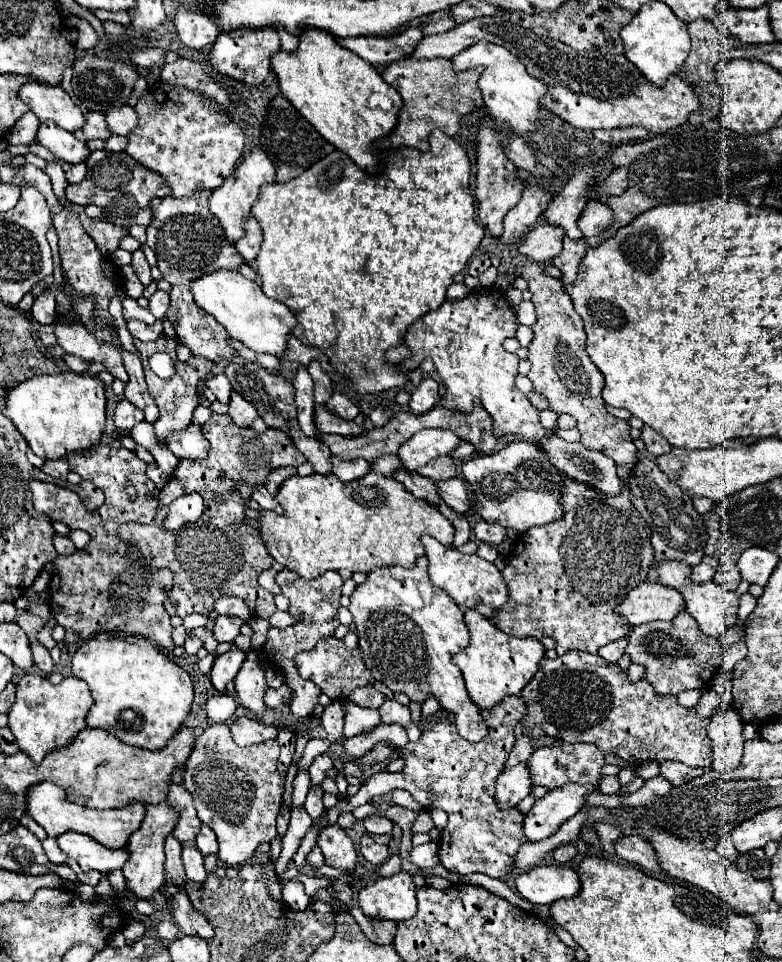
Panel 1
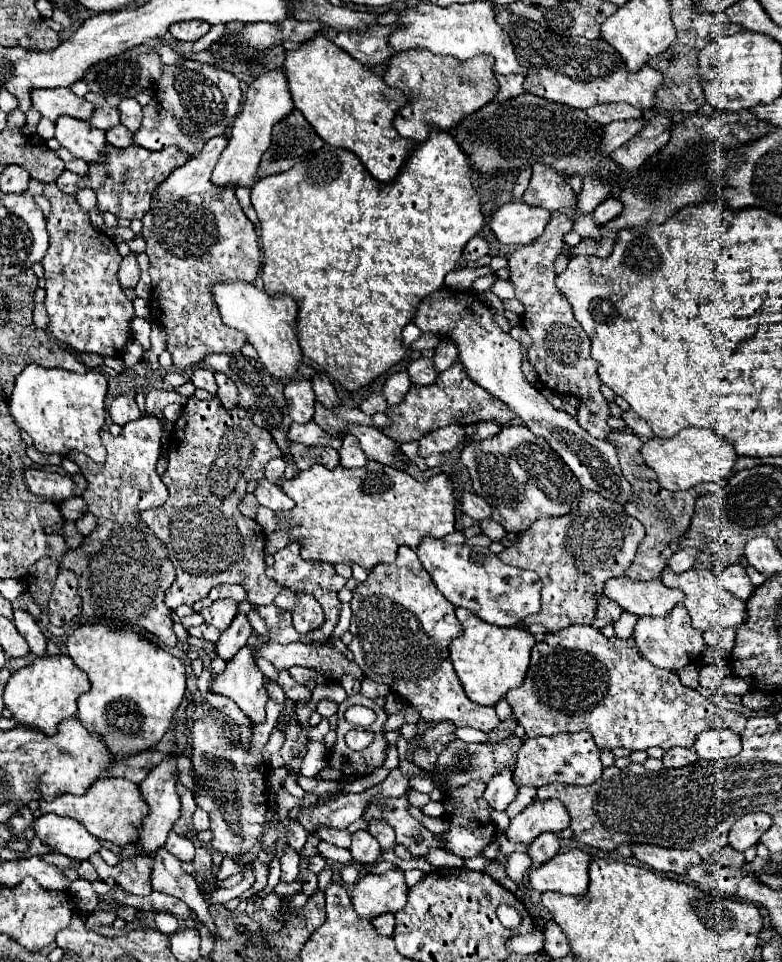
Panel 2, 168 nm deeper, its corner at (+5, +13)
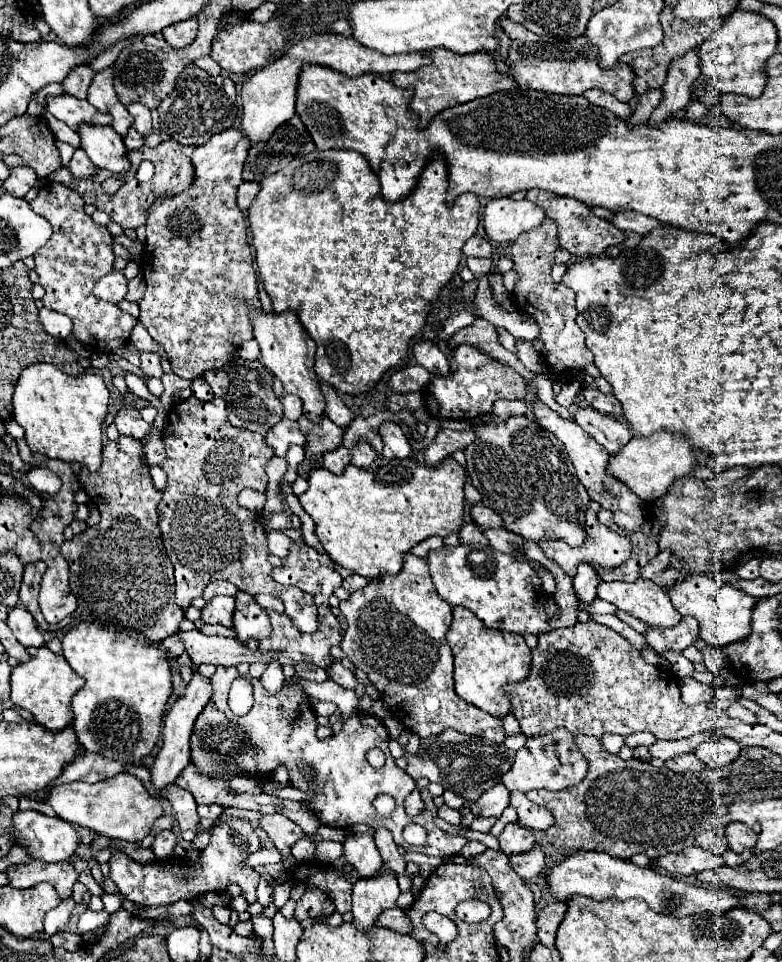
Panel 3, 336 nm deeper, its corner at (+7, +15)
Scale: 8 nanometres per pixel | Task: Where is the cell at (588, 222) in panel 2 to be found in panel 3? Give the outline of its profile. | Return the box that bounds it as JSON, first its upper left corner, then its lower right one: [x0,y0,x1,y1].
[526,189,624,259]

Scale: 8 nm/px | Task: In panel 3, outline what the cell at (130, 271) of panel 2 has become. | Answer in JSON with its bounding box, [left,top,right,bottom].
[94,269,128,303]

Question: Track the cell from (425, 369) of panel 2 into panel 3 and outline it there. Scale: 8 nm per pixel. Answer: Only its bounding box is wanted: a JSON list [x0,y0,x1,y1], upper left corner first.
[414,341,450,375]

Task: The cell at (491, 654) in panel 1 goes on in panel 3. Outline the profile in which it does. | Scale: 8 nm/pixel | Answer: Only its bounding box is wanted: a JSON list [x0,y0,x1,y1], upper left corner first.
[446,607,530,717]

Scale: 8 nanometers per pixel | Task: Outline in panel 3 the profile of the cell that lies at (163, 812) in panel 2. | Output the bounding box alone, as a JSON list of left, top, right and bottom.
[150,673,212,789]

